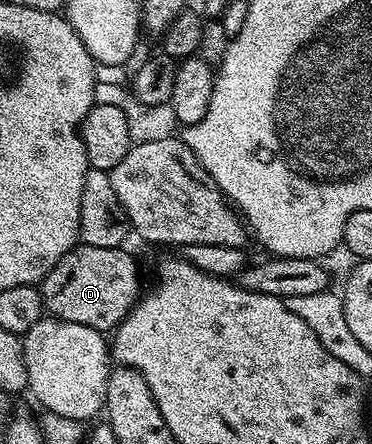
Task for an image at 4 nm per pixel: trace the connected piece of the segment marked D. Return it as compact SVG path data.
M84 245L72 247L41 280L39 290L45 310L52 318L87 325L102 333L118 327L143 294L141 271L125 249Z

